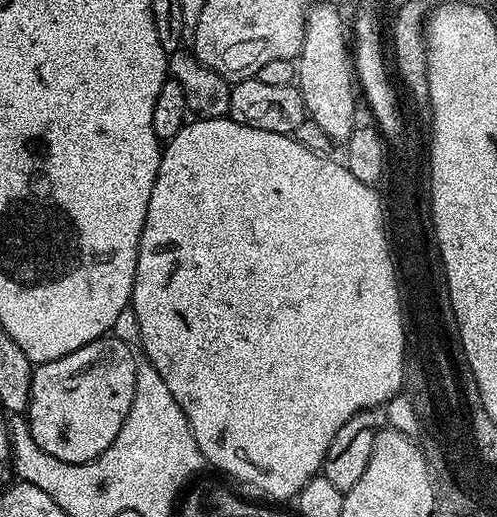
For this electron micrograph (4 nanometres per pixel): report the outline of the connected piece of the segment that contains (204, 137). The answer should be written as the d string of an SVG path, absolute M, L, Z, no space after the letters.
M227 116L227 117L224 117L224 118L198 118L198 119L197 119L197 120L190 120L190 121L187 121L187 124L186 124L186 126L185 126L185 127L184 127L184 128L180 128L180 132L176 132L176 136L172 136L172 137L171 137L171 138L170 138L170 139L169 139L169 140L168 140L168 141L167 141L167 142L166 142L166 143L165 143L165 146L164 146L164 149L163 149L163 152L162 152L162 159L161 159L161 160L160 160L160 168L159 168L159 169L158 169L158 171L157 171L157 172L156 172L156 184L152 184L152 200L148 200L148 216L147 216L147 217L146 217L146 219L145 219L145 220L144 220L144 228L143 228L143 229L142 229L142 235L141 235L141 236L140 236L140 244L139 244L139 245L138 245L138 263L137 263L137 264L136 264L136 276L135 276L135 277L134 277L134 291L133 291L133 292L132 292L132 296L131 296L131 297L130 297L130 306L131 306L131 307L132 307L132 309L134 309L134 311L135 311L135 312L136 312L136 320L137 320L137 321L138 321L138 323L139 323L139 324L140 324L140 336L141 336L141 337L142 337L142 340L141 340L141 343L140 343L140 349L142 349L142 351L141 351L141 353L142 353L142 354L143 354L143 355L144 355L144 356L145 356L145 357L146 357L146 358L147 358L147 359L148 359L148 360L149 360L149 361L150 361L150 363L151 363L151 364L152 364L152 368L156 368L156 372L160 372L160 376L161 376L161 378L162 378L162 379L163 379L163 380L164 380L164 384L168 384L168 392L172 392L172 396L176 396L176 404L180 404L180 408L184 408L184 412L185 412L185 413L186 413L186 415L187 415L187 416L188 416L188 424L189 424L189 425L190 425L190 427L191 427L191 428L192 428L192 436L196 436L196 444L197 444L197 445L198 445L198 447L199 447L199 448L200 448L200 452L201 452L201 453L202 453L202 457L203 457L203 459L205 459L205 461L206 461L206 462L207 462L207 463L209 463L209 465L210 465L210 462L211 462L211 464L212 464L212 465L214 465L214 466L215 466L215 468L216 468L216 469L218 469L218 470L223 470L223 472L224 472L224 473L226 473L226 474L231 474L231 476L232 476L232 477L234 477L234 478L239 478L239 480L240 480L240 481L242 481L242 482L247 482L247 484L248 484L248 485L250 485L250 486L255 486L255 488L256 488L256 489L258 489L258 490L263 490L263 492L264 492L264 493L266 493L266 494L267 494L267 496L268 496L268 497L270 497L270 498L290 498L290 500L294 500L294 499L297 499L297 496L298 496L298 493L299 493L299 492L300 492L300 491L302 491L302 489L303 489L303 488L304 488L304 484L308 484L308 480L312 480L312 479L313 479L313 478L315 478L315 476L316 476L316 475L317 475L317 474L318 474L318 473L319 473L319 471L321 471L321 468L322 468L322 461L323 461L323 460L324 460L324 456L325 456L325 455L326 455L326 453L327 453L327 452L328 452L328 444L332 444L332 436L336 436L336 432L340 432L340 428L344 428L344 424L345 424L345 423L346 423L346 422L347 422L347 421L348 421L348 420L352 420L352 416L353 416L353 415L354 415L354 414L358 414L358 413L360 413L360 411L362 411L362 410L374 410L374 409L375 409L375 408L378 408L378 405L379 405L379 407L381 407L381 406L382 406L382 405L383 405L383 404L386 404L386 403L388 403L388 402L389 402L389 400L390 400L390 399L391 399L391 398L393 398L393 396L395 396L395 395L397 395L397 394L398 394L398 393L399 393L399 391L401 391L401 390L402 390L402 389L403 389L403 386L404 386L404 385L403 385L403 371L404 371L404 370L405 370L405 369L406 369L406 367L407 367L407 357L408 357L408 347L407 347L407 343L406 343L406 332L405 332L405 325L404 325L404 324L403 324L403 322L402 322L402 318L403 318L403 311L402 311L402 297L403 297L403 295L402 295L402 294L401 294L401 293L400 293L400 289L399 289L399 285L398 285L398 284L397 284L397 282L396 282L396 281L394 281L394 277L392 277L392 262L393 262L393 261L394 261L394 260L395 260L395 255L394 255L394 254L393 254L393 253L390 253L390 252L392 252L392 245L391 245L391 242L390 242L390 241L389 241L389 240L388 240L388 239L386 239L386 238L385 238L385 232L384 232L384 226L385 226L385 224L386 224L386 222L387 222L387 221L388 221L388 218L387 218L387 215L386 215L386 214L385 214L385 213L384 213L384 210L383 210L383 214L382 214L382 204L383 204L383 208L384 208L384 202L383 202L383 199L382 199L382 198L381 198L381 200L382 200L382 202L381 202L381 200L380 200L380 199L378 199L378 196L380 196L380 194L379 194L379 191L378 191L378 190L377 190L377 189L375 189L375 188L374 188L374 187L373 187L373 186L370 186L370 185L368 185L368 184L367 184L367 183L362 183L362 182L361 182L361 181L360 181L360 180L356 180L356 176L352 176L352 172L351 172L351 171L350 171L350 169L349 169L349 168L347 168L347 167L346 167L346 166L345 166L345 165L344 165L344 164L343 164L343 163L342 163L342 162L341 162L341 161L338 161L338 162L334 162L334 161L335 161L335 159L334 159L334 158L333 158L333 157L329 157L329 158L325 158L325 157L324 157L324 156L316 156L316 152L308 152L308 148L304 148L304 144L300 144L300 143L299 143L299 142L298 142L298 141L297 141L297 140L296 140L296 139L294 139L294 137L292 137L292 136L291 136L291 135L289 135L289 134L277 134L277 133L276 133L276 132L264 132L264 131L263 131L263 130L261 130L261 129L260 129L260 128L248 128L248 127L247 127L247 126L245 126L245 125L244 125L244 124L236 124L236 123L235 123L235 122L234 122L234 121L232 121L232 120L231 120L231 119L230 119L230 117L228 117L228 116Z

